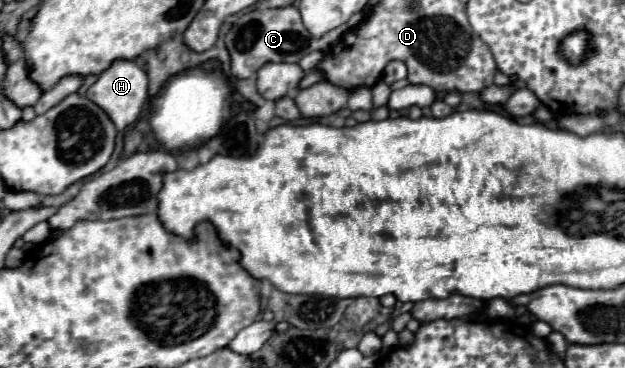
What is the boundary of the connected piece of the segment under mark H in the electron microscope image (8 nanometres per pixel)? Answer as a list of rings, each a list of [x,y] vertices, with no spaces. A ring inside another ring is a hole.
[[[115,61],[109,69],[105,69],[99,79],[87,89],[87,99],[105,109],[109,119],[115,123],[117,131],[123,131],[127,125],[135,123],[143,111],[143,105],[149,97],[147,93],[147,73],[133,61]]]

